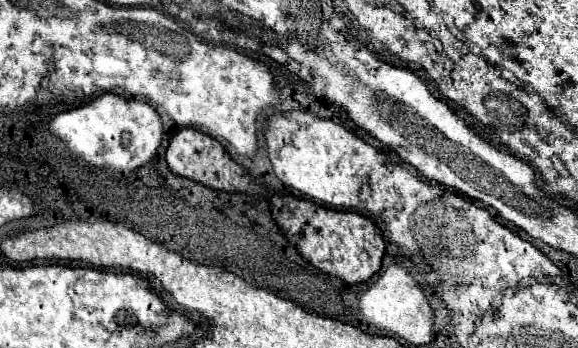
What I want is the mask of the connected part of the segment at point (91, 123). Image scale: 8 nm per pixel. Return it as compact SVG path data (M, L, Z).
M103 94L79 108L57 114L51 122L51 132L59 136L77 158L91 166L135 170L149 162L157 152L163 136L163 122L157 110L147 102Z

